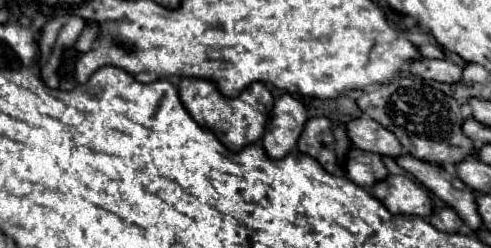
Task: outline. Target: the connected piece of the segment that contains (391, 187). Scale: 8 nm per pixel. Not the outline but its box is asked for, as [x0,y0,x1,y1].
[369,175,433,219]

